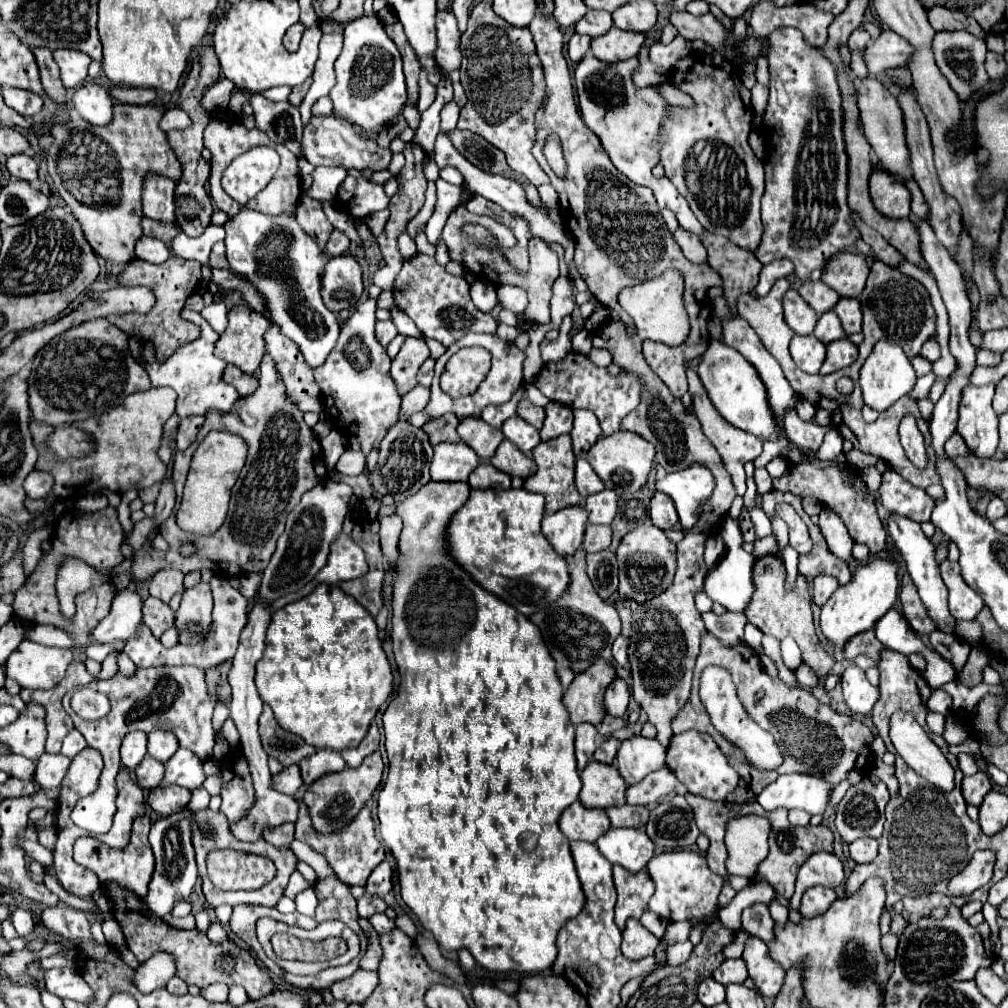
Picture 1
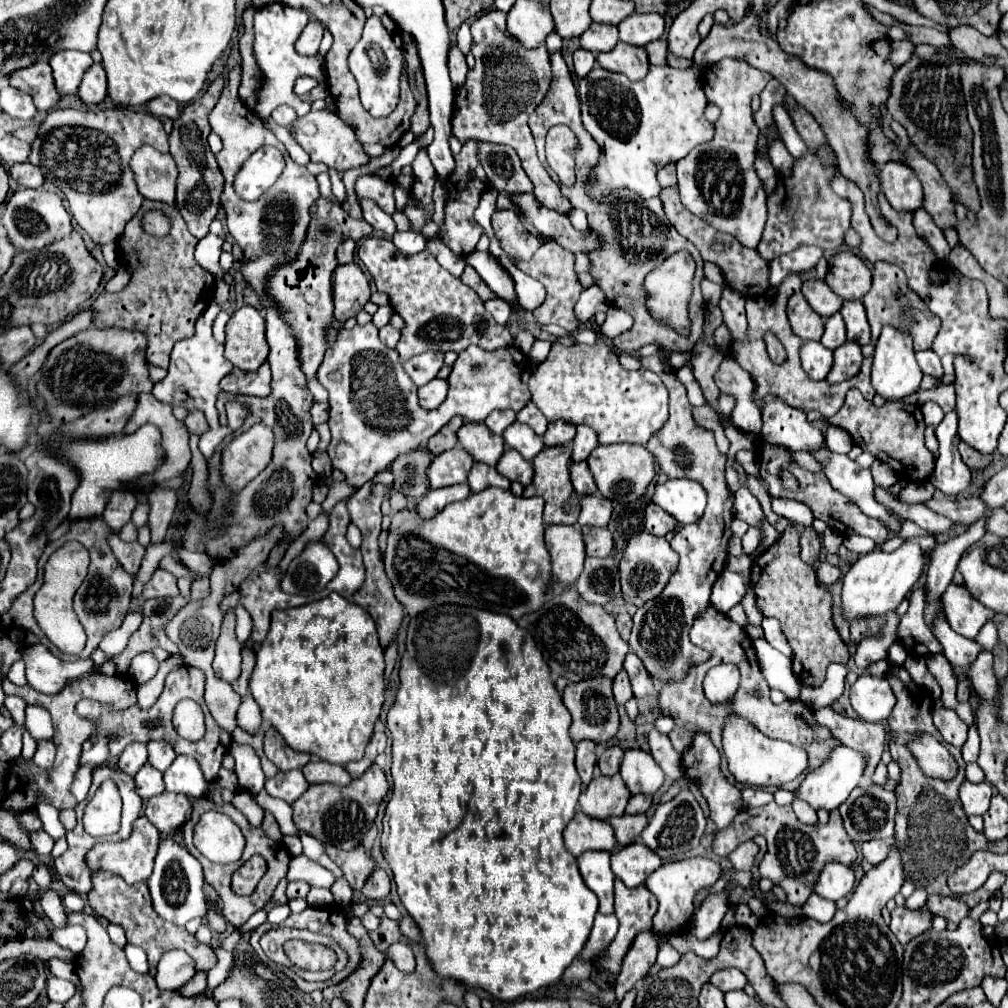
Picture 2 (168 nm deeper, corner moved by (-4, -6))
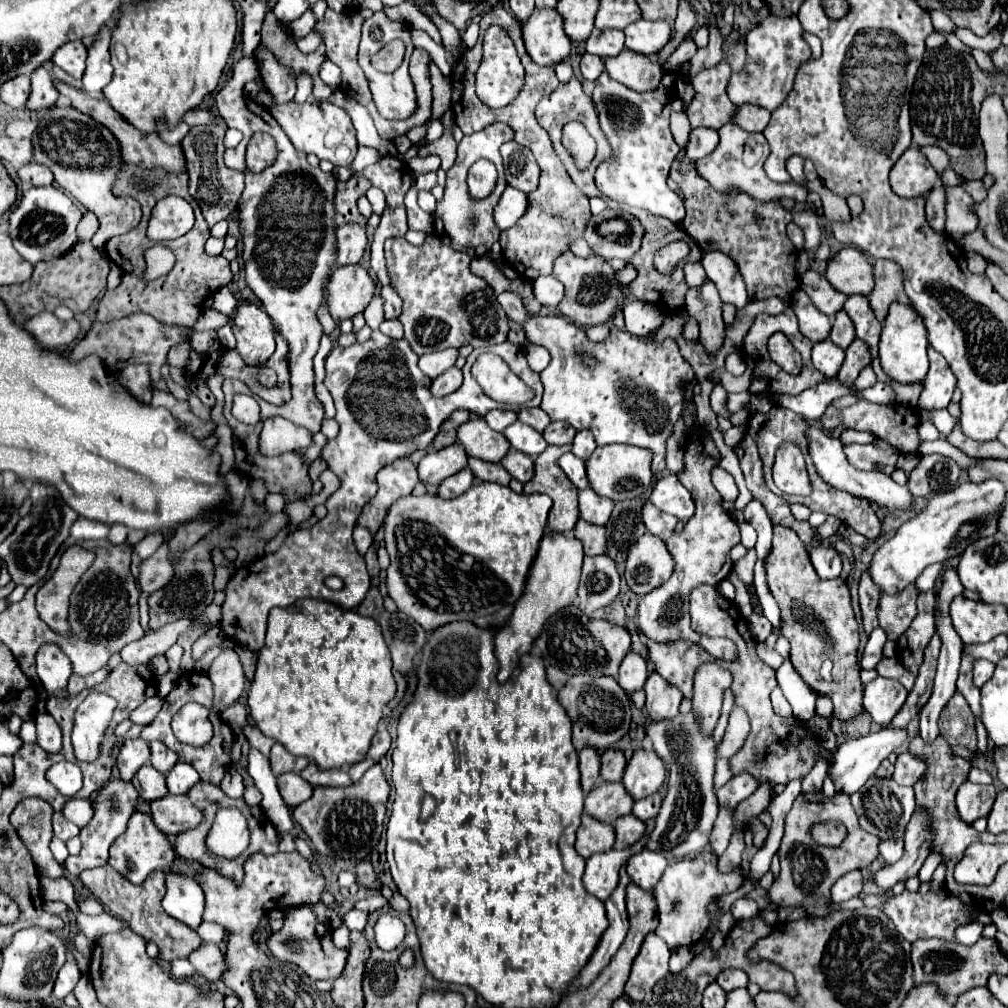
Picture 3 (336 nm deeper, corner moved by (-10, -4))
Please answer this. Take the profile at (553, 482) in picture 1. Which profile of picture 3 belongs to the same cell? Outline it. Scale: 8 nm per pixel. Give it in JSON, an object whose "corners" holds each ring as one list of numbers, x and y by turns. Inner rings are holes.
{"corners":[[547,446,535,460,535,476,523,488,525,494,541,492,553,500,547,526,555,532,569,532,579,520,577,488,559,470,557,458,569,452,571,446]]}

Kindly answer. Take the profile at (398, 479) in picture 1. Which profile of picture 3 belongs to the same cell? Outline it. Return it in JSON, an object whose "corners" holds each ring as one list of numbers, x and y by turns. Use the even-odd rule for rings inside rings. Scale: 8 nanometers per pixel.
{"corners":[[449,368,447,372,443,372,441,376,437,376,431,384,431,394,433,396,447,396,451,392,455,392,463,382,463,374,459,368]]}

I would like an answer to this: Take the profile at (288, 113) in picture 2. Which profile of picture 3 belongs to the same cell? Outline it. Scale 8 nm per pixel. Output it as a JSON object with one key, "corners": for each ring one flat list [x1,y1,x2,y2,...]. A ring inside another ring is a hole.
{"corners":[[299,76,297,80,297,94,293,102,305,102,311,96,311,78,309,76]]}

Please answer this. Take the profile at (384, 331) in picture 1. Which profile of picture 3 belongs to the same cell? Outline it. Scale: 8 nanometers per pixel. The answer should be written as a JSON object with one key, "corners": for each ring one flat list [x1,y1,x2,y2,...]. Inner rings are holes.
{"corners":[[385,320,381,326,379,326,379,330,383,332,383,334,387,334,387,336,391,336,391,338,403,338,403,326,401,326,401,322,399,320]]}

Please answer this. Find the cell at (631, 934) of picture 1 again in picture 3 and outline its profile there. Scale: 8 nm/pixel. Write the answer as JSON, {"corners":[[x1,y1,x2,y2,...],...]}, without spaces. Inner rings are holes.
{"corners":[[649,932,637,958,633,960,631,976,625,984,625,994,631,998,631,1002,643,1002,657,980,661,980,667,972,667,960,669,960,669,946,665,946,665,940,657,938,655,932]]}

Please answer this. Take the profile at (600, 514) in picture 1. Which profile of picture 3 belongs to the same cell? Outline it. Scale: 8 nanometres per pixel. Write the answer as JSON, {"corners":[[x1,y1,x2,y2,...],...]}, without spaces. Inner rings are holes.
{"corners":[[593,488,579,490,579,514,589,524,605,526,611,518,613,502,609,498,601,498]]}

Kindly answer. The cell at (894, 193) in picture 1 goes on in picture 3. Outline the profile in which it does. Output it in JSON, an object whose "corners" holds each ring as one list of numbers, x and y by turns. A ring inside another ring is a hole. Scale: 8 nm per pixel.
{"corners":[[911,146,891,168,889,182,897,196,917,198,929,194,937,182,937,172,917,146]]}

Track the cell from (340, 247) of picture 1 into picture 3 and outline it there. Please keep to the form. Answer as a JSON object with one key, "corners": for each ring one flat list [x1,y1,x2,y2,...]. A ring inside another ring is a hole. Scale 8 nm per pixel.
{"corners":[[345,224,341,230,337,230,337,264,357,264,365,252,367,236,361,226]]}

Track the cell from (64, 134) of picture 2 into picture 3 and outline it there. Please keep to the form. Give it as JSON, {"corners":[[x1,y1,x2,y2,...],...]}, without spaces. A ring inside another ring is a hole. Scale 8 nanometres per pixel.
{"corners":[[51,108,39,120,39,130,33,134,33,148,33,160,47,166,55,182,99,218,101,226,91,240,97,248,105,246,109,238,125,234,139,224,141,204,135,198,113,194,117,174,123,170,123,158,117,138,113,138,105,126,75,108]]}

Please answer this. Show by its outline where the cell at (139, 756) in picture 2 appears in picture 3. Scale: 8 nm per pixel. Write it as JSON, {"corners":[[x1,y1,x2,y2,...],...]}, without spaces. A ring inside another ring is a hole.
{"corners":[[141,738,137,740,125,740,123,748,117,758,117,768,121,772,121,780,131,780,135,772,149,762,149,744]]}

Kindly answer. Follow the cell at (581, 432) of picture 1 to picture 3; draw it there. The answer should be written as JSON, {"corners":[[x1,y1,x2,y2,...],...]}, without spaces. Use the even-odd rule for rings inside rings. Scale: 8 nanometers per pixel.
{"corners":[[581,430,581,432,577,432,577,436,575,436,575,440,573,440,573,450,571,450,571,452,573,452,575,456,587,460,587,458,593,454,595,448,597,448,597,444,595,444,593,434,591,434,589,430]]}

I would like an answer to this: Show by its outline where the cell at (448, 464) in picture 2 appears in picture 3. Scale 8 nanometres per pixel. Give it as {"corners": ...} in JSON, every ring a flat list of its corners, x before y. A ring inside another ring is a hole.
{"corners":[[453,444,435,452,429,452,417,466,419,480,427,486,439,486,441,480,467,468,467,456,461,444]]}

